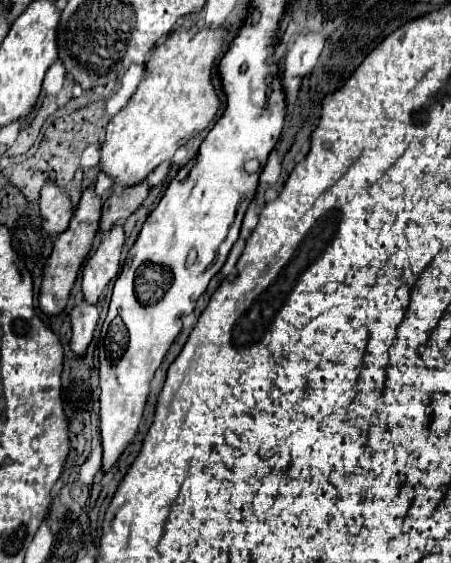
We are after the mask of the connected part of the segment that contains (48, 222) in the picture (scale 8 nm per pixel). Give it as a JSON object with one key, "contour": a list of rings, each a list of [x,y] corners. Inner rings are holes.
{"contour":[[[47,182],[41,190],[39,208],[41,208],[43,228],[49,236],[57,236],[67,230],[69,220],[73,216],[73,204],[65,190],[61,190],[53,182]]]}

